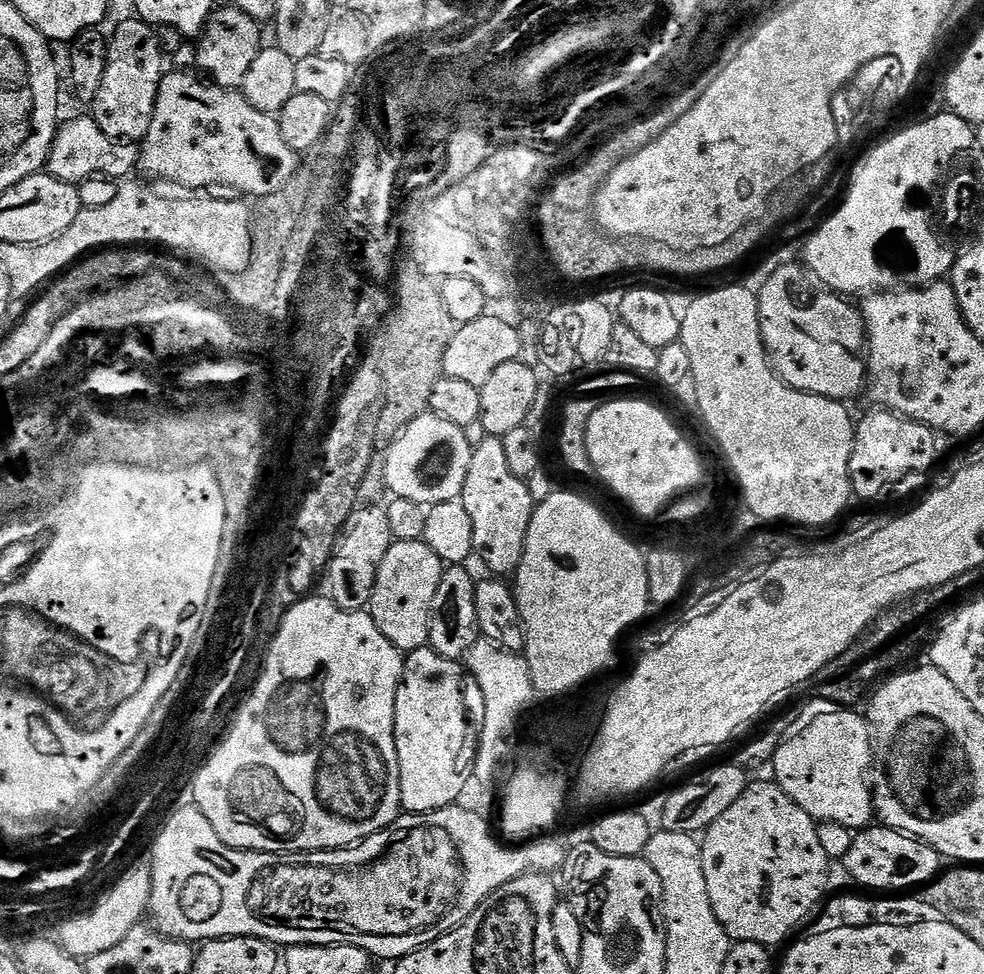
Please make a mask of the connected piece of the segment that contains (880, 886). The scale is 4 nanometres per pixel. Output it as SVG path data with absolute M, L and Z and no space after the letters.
M869 826L852 837L850 850L842 859L842 865L852 880L857 880L864 890L916 890L927 886L940 875L942 857L923 840L908 836L893 828Z

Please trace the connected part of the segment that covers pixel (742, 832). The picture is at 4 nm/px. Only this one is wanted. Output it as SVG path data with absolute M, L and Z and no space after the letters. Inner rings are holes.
M775 782L749 783L742 798L703 833L700 849L702 870L706 870L706 890L710 890L710 906L714 906L718 922L722 922L728 939L733 942L780 944L811 914L812 907L825 899L830 859L818 842L817 821Z

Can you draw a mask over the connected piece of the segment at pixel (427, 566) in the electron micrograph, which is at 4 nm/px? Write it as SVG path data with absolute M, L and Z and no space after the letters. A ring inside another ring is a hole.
M423 540L394 542L390 550L386 550L386 558L382 558L378 566L378 578L374 582L370 615L374 618L378 630L382 630L386 638L390 638L398 651L407 654L428 644L430 606L434 606L434 594L438 590L438 582L442 582L445 567L444 561L440 560L438 554L434 554L434 550L430 550L430 546Z

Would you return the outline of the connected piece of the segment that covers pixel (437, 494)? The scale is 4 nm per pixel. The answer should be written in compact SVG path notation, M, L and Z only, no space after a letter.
M431 410L416 414L411 422L403 428L391 441L388 454L383 455L384 470L382 479L389 488L389 493L398 498L410 498L410 502L418 502L425 506L458 500L462 494L462 486L466 486L466 470L470 470L472 447L466 442L463 428L454 426L454 422L446 422L446 418L438 418Z

